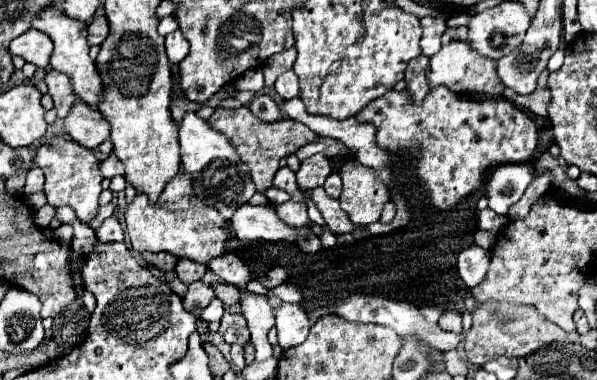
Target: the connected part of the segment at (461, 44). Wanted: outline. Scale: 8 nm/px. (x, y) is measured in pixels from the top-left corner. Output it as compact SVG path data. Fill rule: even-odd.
M467 26L447 28L443 32L443 46L435 56L431 56L431 62L429 62L429 72L427 72L429 86L433 88L437 84L445 84L453 92L479 92L479 90L483 90L483 94L501 96L503 94L503 84L497 76L495 62L481 56L479 52L473 52L473 48L469 48L469 44L463 36L469 36Z

